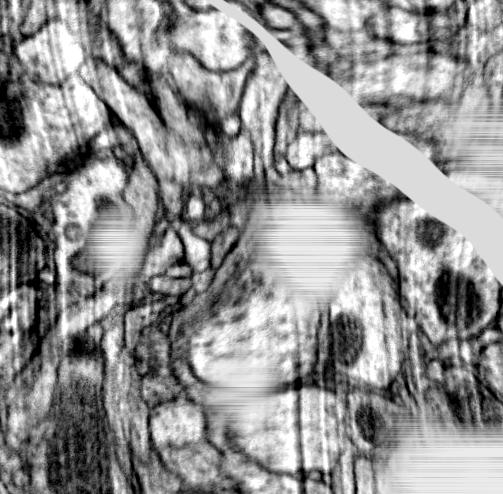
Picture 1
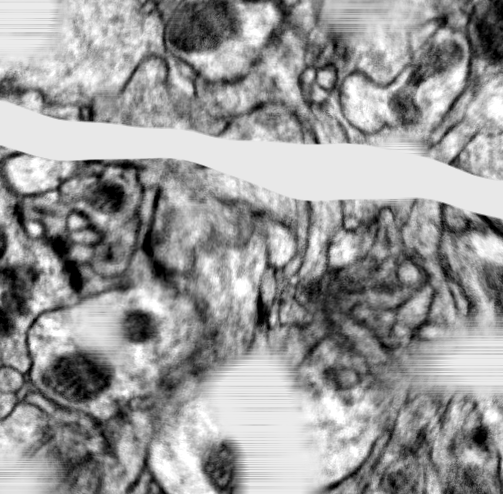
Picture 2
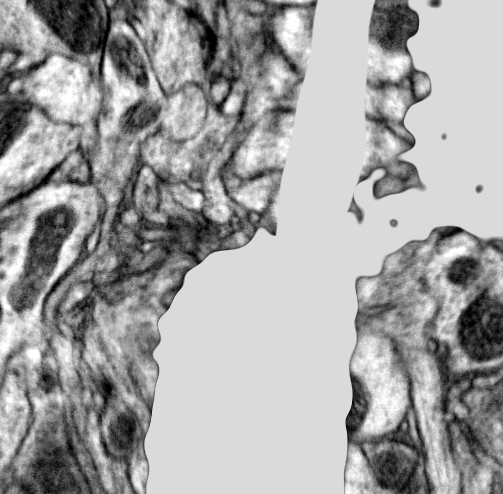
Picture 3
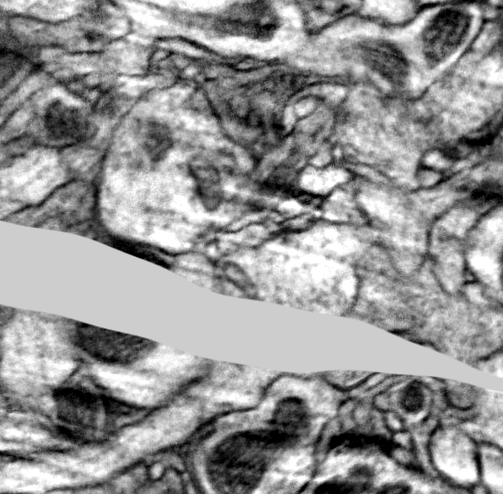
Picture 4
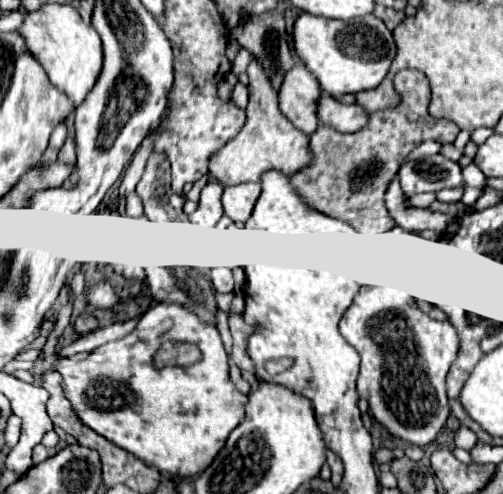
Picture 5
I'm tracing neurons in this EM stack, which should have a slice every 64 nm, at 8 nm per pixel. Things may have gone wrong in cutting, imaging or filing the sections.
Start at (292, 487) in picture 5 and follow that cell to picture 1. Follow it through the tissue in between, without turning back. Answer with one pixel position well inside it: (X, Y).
(369, 326)

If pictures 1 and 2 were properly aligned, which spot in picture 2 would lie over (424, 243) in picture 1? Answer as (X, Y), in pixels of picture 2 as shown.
(143, 339)

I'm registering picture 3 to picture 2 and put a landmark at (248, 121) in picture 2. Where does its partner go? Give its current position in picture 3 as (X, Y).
(372, 129)

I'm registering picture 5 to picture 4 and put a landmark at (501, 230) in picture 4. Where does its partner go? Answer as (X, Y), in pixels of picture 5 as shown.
(312, 43)

